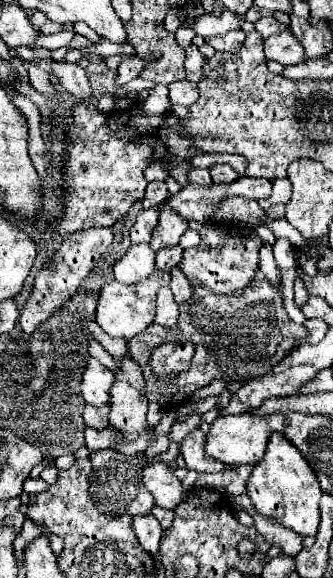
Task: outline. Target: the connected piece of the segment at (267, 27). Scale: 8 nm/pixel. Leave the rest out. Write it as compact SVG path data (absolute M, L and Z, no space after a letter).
M262 16L262 18L254 24L254 28L256 28L264 38L268 38L268 36L272 36L272 34L278 34L280 30L290 30L290 26L280 24L274 16Z

